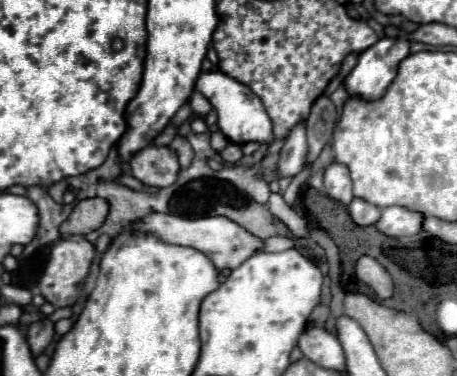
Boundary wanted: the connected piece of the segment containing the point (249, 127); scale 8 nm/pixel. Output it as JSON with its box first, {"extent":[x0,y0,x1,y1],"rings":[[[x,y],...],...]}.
{"extent":[195,71,273,145],"rings":[[[205,71],[205,73],[199,75],[195,89],[199,93],[203,93],[209,99],[209,103],[213,105],[213,109],[217,111],[219,131],[229,141],[233,141],[237,145],[245,145],[249,141],[259,141],[259,143],[271,143],[273,141],[271,119],[265,113],[261,99],[247,85],[231,79],[229,75],[221,73],[221,71]]]}

